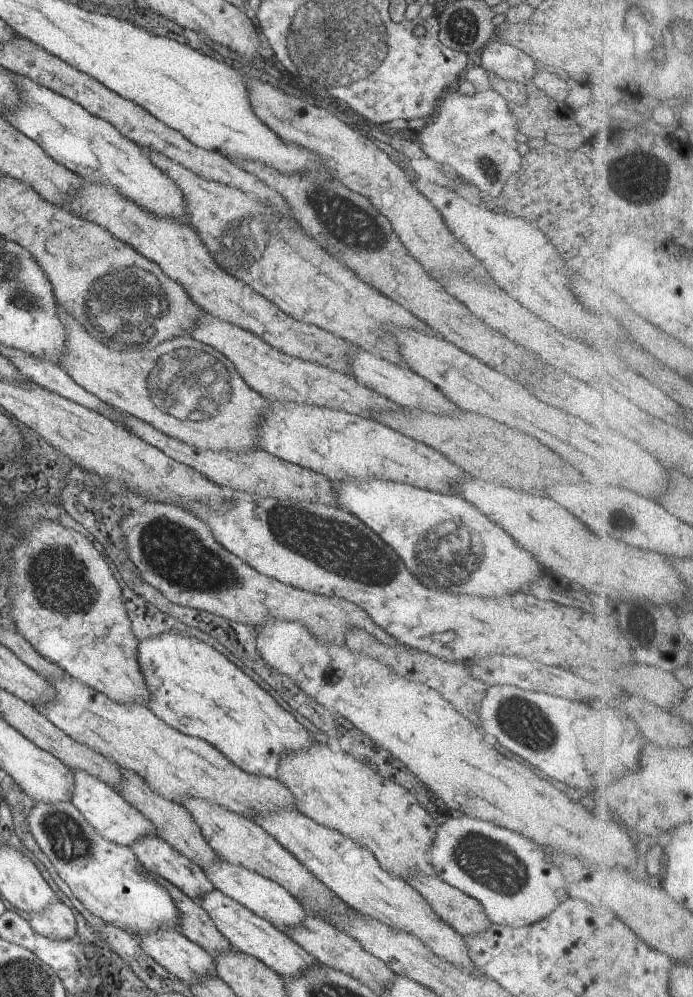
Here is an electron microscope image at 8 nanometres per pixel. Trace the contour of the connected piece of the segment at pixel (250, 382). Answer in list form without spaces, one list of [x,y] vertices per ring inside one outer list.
[[[202,313],[196,326],[189,330],[189,337],[194,341],[211,345],[220,352],[241,375],[247,386],[259,393],[266,400],[278,400],[292,403],[305,403],[318,407],[327,407],[372,418],[370,410],[392,408],[398,410],[398,404],[386,396],[377,394],[359,384],[350,376],[334,369],[325,369],[319,364],[298,359],[275,350],[264,340],[244,328],[225,322],[208,313]]]

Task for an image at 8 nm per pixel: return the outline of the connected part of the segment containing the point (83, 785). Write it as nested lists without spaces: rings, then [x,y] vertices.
[[[74,770],[73,790],[70,803],[82,814],[82,817],[104,839],[116,845],[131,846],[136,840],[156,835],[154,826],[130,803],[128,803],[118,791],[112,789],[102,780],[91,776],[88,772]]]

